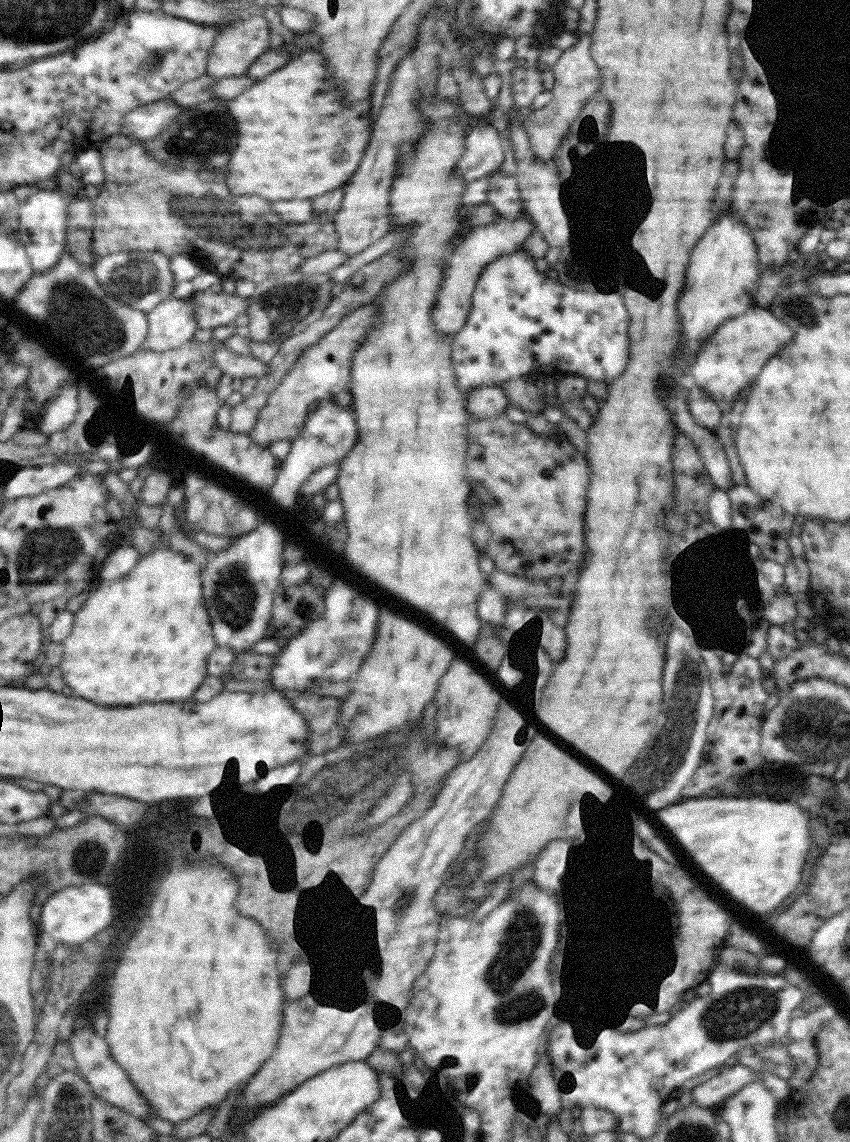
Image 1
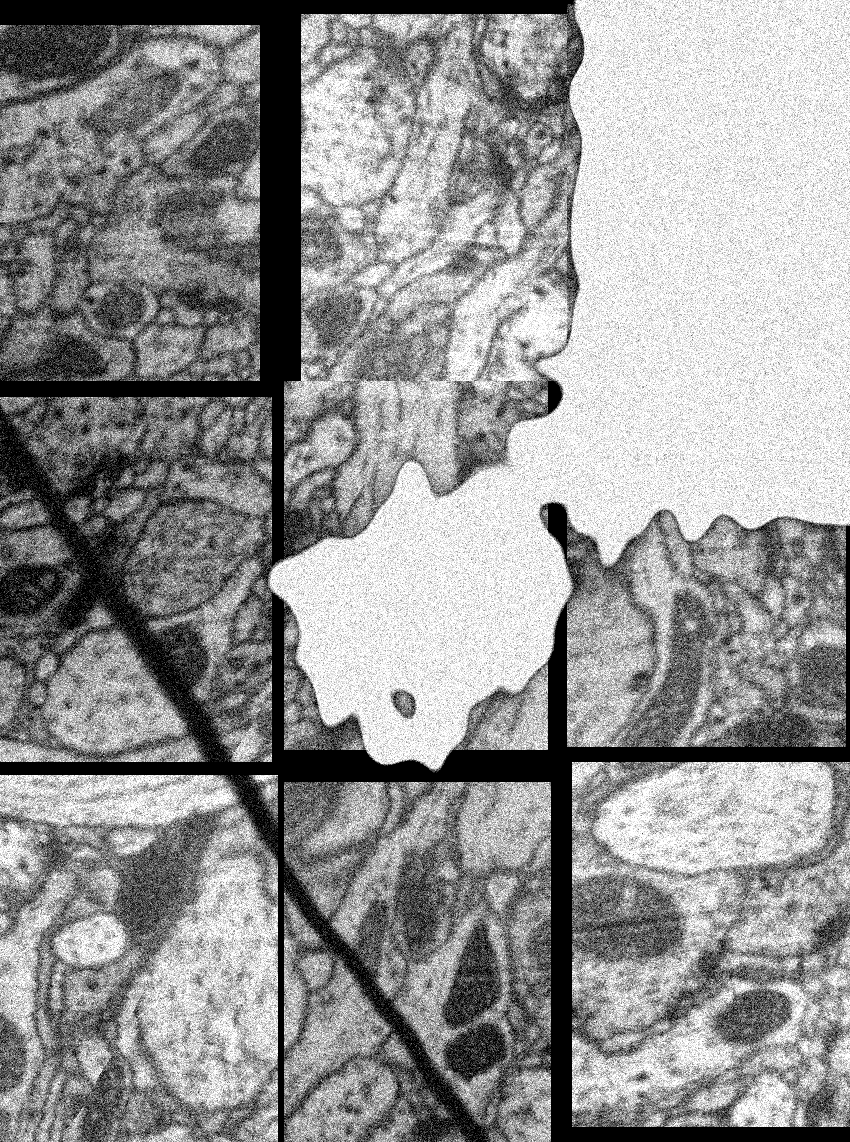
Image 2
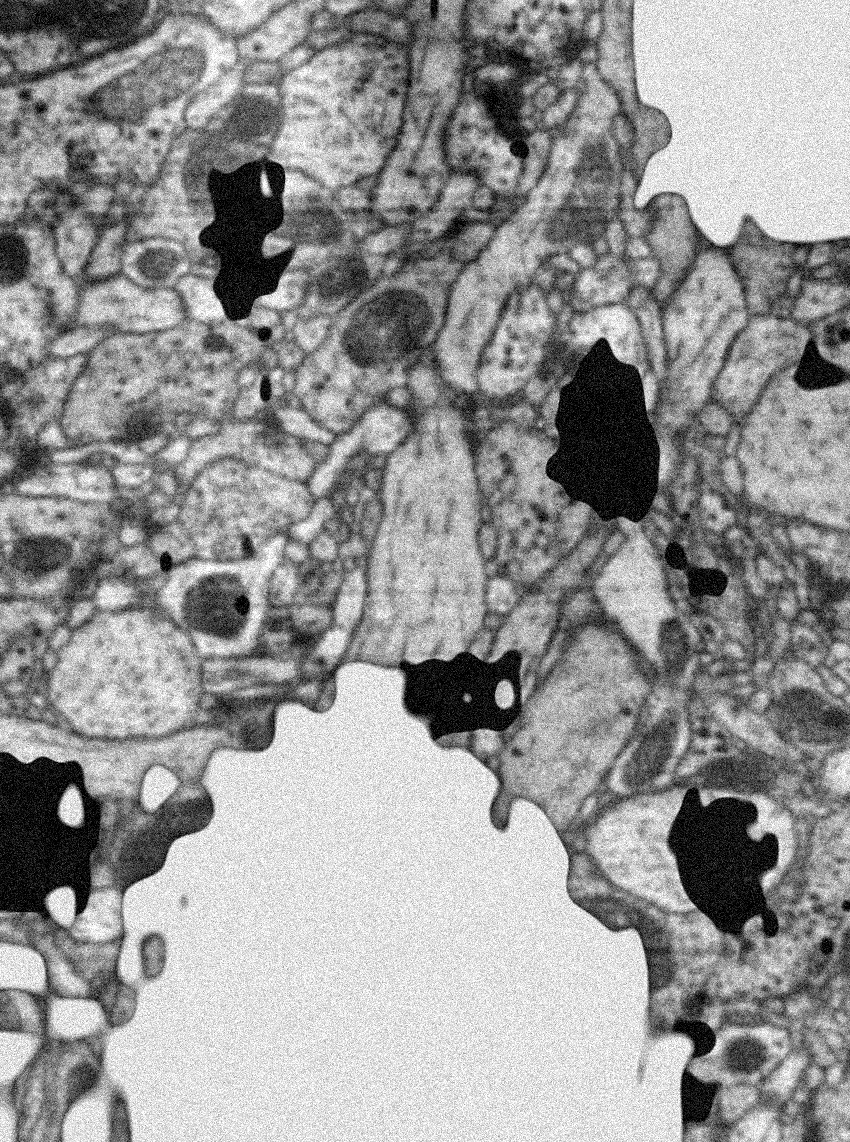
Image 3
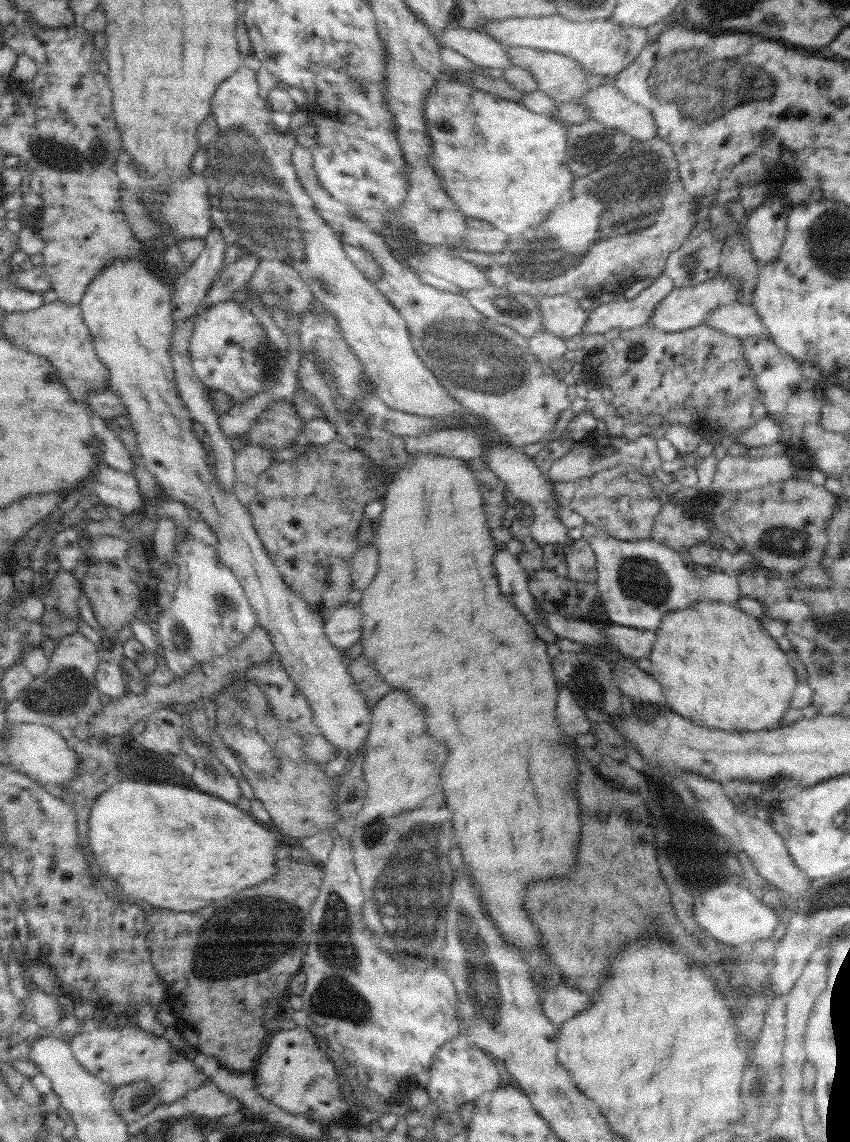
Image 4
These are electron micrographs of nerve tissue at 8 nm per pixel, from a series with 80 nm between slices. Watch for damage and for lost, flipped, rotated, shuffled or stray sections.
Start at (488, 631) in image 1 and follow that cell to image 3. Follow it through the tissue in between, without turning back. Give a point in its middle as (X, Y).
(483, 643)

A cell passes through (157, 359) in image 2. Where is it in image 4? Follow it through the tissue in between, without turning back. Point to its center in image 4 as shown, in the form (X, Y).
(636, 312)

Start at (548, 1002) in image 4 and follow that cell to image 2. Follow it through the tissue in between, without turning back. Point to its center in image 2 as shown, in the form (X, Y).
(317, 968)

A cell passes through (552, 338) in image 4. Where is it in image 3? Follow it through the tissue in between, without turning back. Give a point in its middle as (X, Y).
(309, 336)

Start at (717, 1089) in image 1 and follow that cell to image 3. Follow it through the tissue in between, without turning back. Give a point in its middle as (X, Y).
(698, 1139)

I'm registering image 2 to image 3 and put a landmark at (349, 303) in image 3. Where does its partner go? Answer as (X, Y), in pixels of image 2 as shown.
(352, 335)

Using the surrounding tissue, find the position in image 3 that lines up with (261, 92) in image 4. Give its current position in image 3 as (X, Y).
(573, 91)

